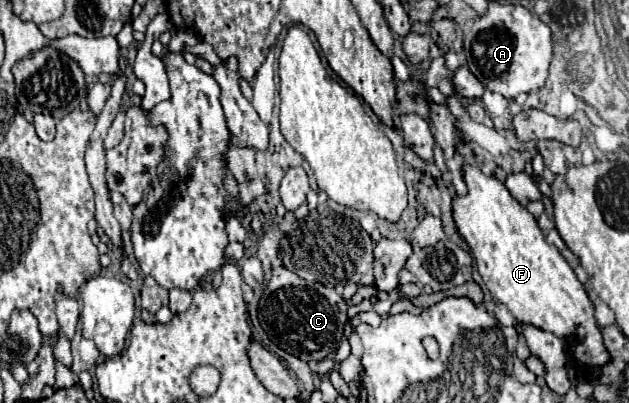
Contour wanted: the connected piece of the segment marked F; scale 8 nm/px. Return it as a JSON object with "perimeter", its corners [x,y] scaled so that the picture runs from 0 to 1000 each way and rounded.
{"perimeter":[[[738,409],[738,449],[744,459],[744,479],[725,489],[719,499],[722,514],[722,548],[728,578],[741,593],[750,638],[757,643],[760,677],[766,682],[769,707],[782,727],[785,752],[801,752],[824,801],[839,801],[862,821],[874,821],[893,846],[900,846],[903,891],[913,911],[922,916],[928,940],[941,935],[941,916],[954,916],[970,896],[970,876],[960,861],[957,821],[944,792],[944,757],[935,742],[928,707],[919,697],[913,667],[900,653],[890,623],[881,608],[871,608],[852,543],[808,479],[801,454],[789,439],[776,439],[763,424],[763,414]]]}

